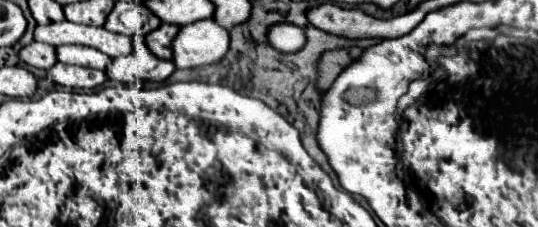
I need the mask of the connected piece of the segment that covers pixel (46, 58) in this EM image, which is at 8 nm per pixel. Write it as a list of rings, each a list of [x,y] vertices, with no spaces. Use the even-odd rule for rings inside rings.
[[[32,42],[30,46],[24,46],[20,50],[20,58],[26,64],[34,68],[44,68],[44,70],[50,70],[58,62],[56,48],[50,44],[42,44],[42,42]]]

